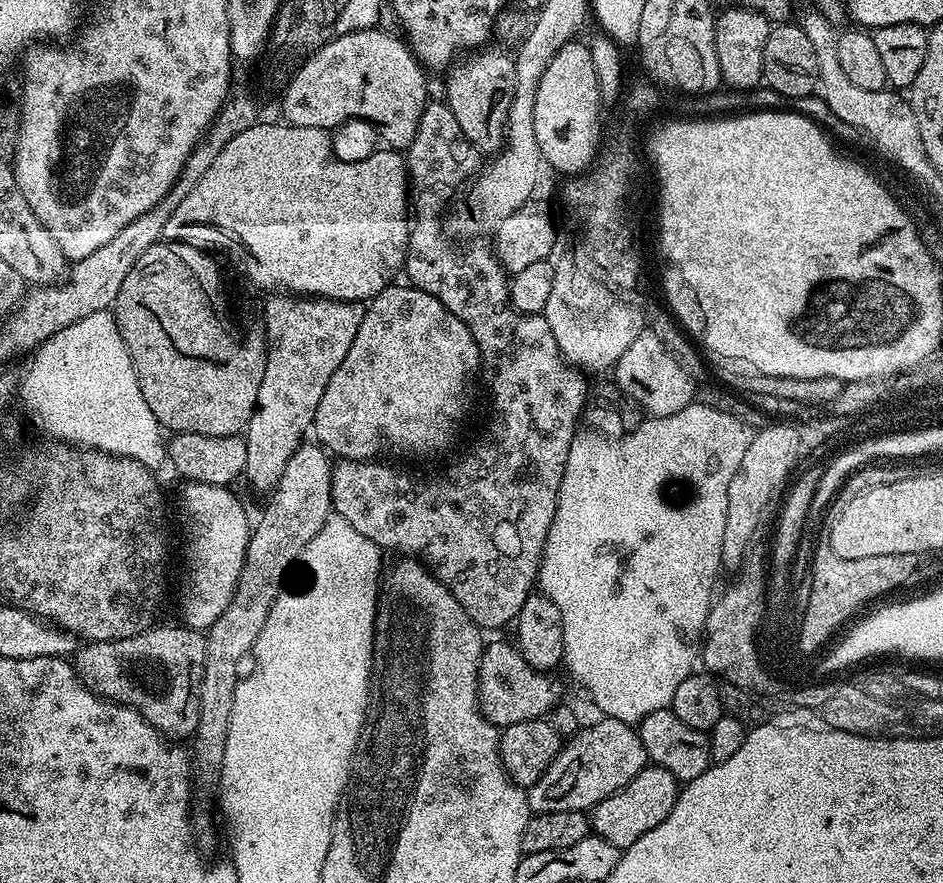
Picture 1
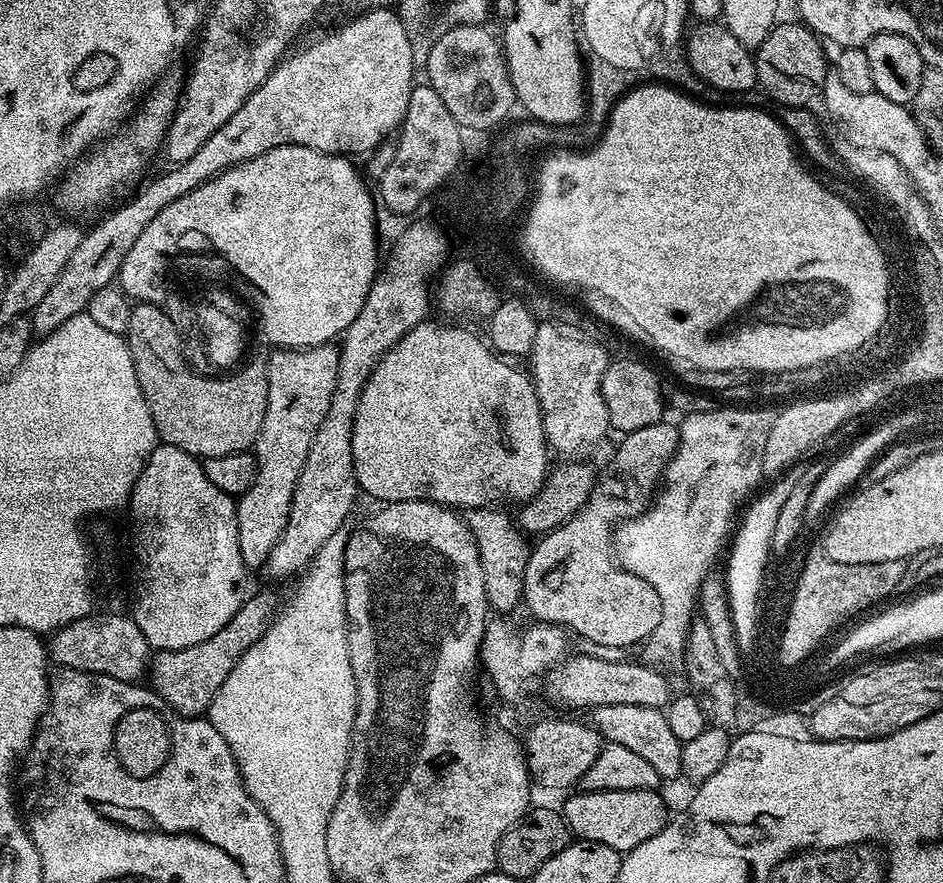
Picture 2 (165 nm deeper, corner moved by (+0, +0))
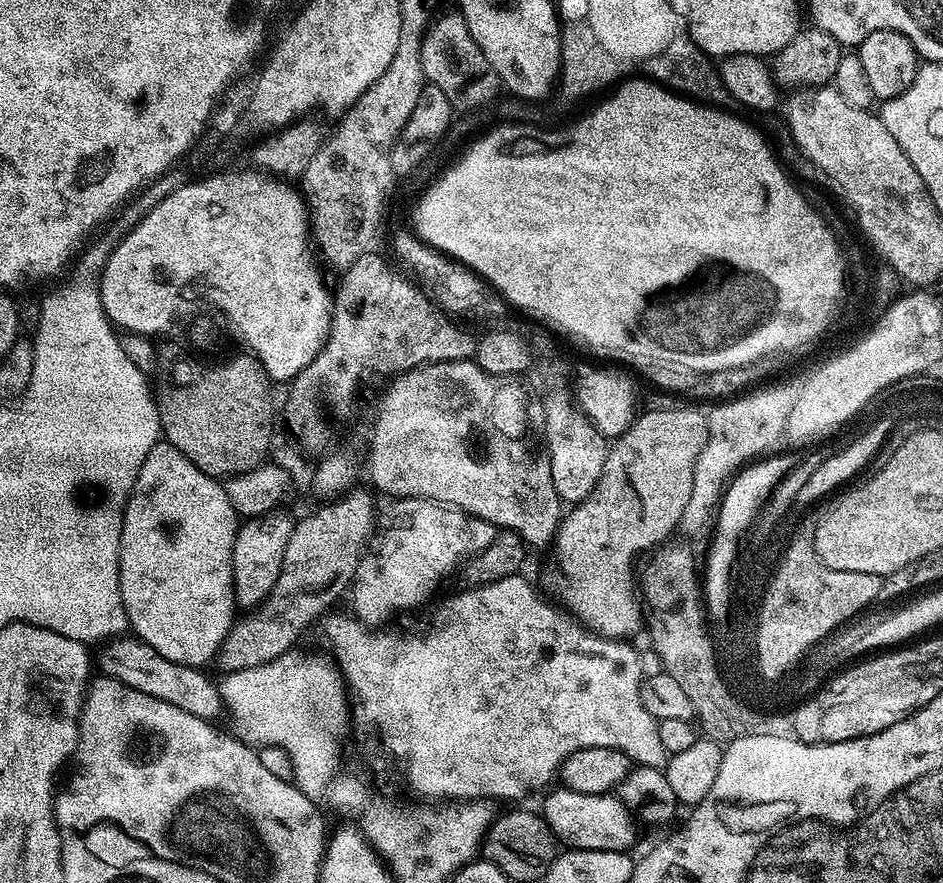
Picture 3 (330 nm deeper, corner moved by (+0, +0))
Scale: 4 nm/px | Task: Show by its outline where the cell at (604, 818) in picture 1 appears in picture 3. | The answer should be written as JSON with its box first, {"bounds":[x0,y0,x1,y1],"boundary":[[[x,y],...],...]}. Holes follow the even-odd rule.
{"bounds":[542,786,638,852],"boundary":[[[563,786],[556,787],[547,793],[549,796],[544,800],[542,815],[557,841],[565,849],[581,848],[607,852],[628,852],[631,849],[631,844],[636,840],[638,824],[634,819],[633,809],[626,807],[620,801],[619,795],[578,794]]]}

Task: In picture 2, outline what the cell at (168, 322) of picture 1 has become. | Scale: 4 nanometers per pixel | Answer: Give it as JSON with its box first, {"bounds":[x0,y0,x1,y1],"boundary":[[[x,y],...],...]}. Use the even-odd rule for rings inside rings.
{"bounds":[126,308,268,461],"boundary":[[[152,308],[131,309],[129,326],[126,333],[128,348],[132,352],[132,361],[136,367],[136,377],[140,383],[142,394],[152,411],[156,435],[163,443],[178,446],[178,450],[186,450],[186,454],[195,456],[201,461],[210,458],[222,458],[226,454],[249,451],[260,437],[262,422],[266,418],[266,402],[268,401],[268,374],[260,373],[260,367],[245,372],[244,377],[230,380],[228,383],[205,383],[204,380],[192,379],[180,360],[176,346],[175,332],[172,325],[160,312]]]}

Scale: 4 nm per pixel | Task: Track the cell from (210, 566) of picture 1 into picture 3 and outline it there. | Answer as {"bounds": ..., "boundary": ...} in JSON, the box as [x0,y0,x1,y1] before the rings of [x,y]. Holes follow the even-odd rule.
{"bounds":[120,442,238,669],"boundary":[[[161,442],[152,447],[150,454],[146,454],[146,462],[142,462],[142,470],[138,470],[138,478],[126,502],[120,539],[120,589],[131,631],[142,643],[158,650],[162,658],[170,658],[170,662],[185,664],[191,668],[203,669],[204,663],[215,652],[217,655],[223,649],[224,640],[228,637],[228,632],[238,616],[238,605],[232,585],[232,551],[237,527],[238,517],[228,497],[228,489],[217,477],[208,476],[202,470],[198,470],[198,466],[194,466],[194,462],[190,462],[190,458],[186,458],[186,454],[182,454],[182,450],[178,450],[173,444]]]}

